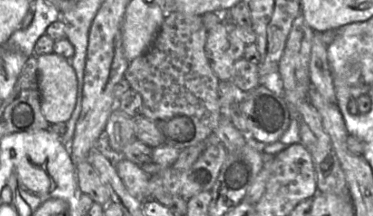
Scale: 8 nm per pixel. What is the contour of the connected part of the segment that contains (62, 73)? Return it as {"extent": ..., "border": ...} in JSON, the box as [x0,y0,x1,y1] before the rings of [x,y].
{"extent":[37,53,78,124],"border":[[[51,53],[37,56],[41,111],[50,124],[67,123],[77,99],[78,82],[67,58]]]}

